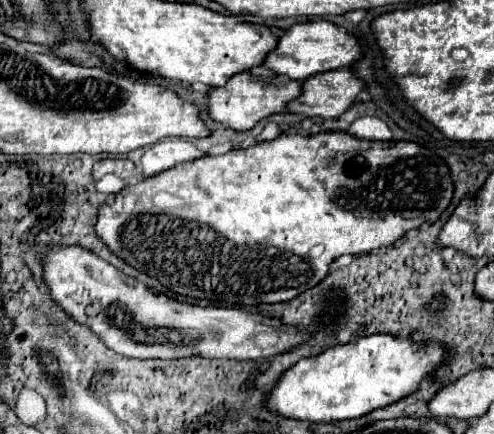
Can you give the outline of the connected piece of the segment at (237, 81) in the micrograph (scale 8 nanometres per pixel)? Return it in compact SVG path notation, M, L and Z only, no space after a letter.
M251 72L237 74L229 78L223 88L215 88L209 94L209 116L221 124L227 124L235 130L251 130L257 122L267 116L289 112L289 102L301 96L301 84L285 76L253 76Z

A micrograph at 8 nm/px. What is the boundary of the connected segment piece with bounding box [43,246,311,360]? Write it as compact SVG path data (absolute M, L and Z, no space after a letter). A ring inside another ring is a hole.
M81 246L49 248L43 266L43 278L51 290L51 298L77 322L87 324L111 350L127 358L175 360L199 354L205 358L259 360L285 354L311 338L309 332L301 332L293 326L281 324L279 318L263 316L259 312L251 314L239 308L179 302L125 276L121 270ZM95 300L103 310L95 316L87 316L87 306Z

